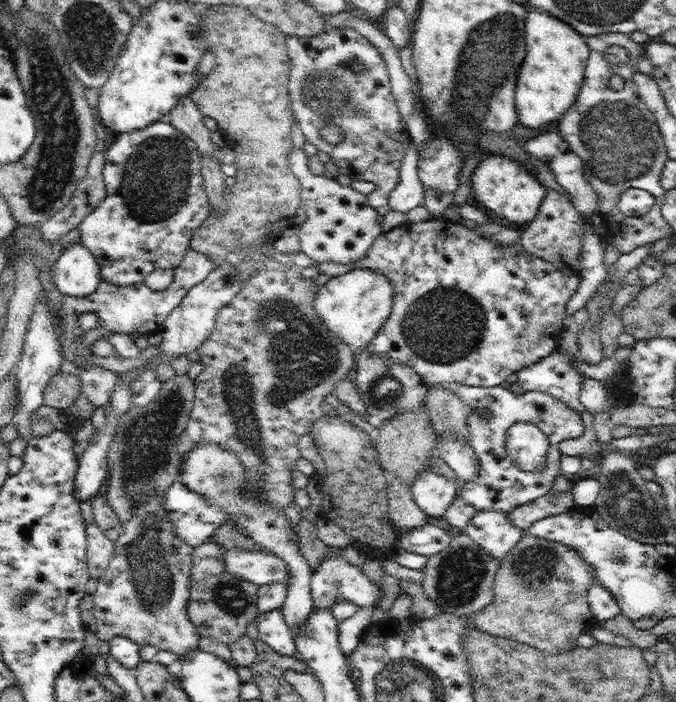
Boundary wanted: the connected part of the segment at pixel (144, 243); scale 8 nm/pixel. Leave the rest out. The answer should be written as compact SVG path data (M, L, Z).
M164 119L120 134L104 152L106 162L102 172L106 198L78 227L80 242L96 257L102 280L120 286L136 285L158 268L175 269L190 250L194 233L211 214L200 172L202 157L195 143Z

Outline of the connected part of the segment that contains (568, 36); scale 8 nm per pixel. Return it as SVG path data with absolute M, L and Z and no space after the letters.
M532 8L524 23L526 30L526 56L520 65L516 82L516 108L518 121L525 127L548 128L556 125L559 119L575 103L583 84L589 48L586 37L576 32L568 23L542 9Z

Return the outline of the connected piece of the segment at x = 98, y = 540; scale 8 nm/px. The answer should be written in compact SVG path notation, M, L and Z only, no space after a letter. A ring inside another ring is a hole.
M94 520L86 526L87 542L87 564L89 576L92 579L100 579L107 571L110 558L114 555L115 541L110 540L98 528Z

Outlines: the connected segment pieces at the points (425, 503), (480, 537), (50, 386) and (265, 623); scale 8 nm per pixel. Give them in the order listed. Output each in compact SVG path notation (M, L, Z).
M422 469L417 476L411 486L414 502L426 516L442 518L448 505L459 494L458 482L432 472L431 469Z
M496 510L478 511L462 532L483 550L490 552L499 563L506 559L524 533L510 521L508 513Z
M56 373L48 379L43 394L43 404L58 408L62 412L77 399L78 393L81 392L81 382L79 375L72 373Z
M280 609L262 612L255 618L259 639L276 652L286 656L297 656L293 631L286 625Z

